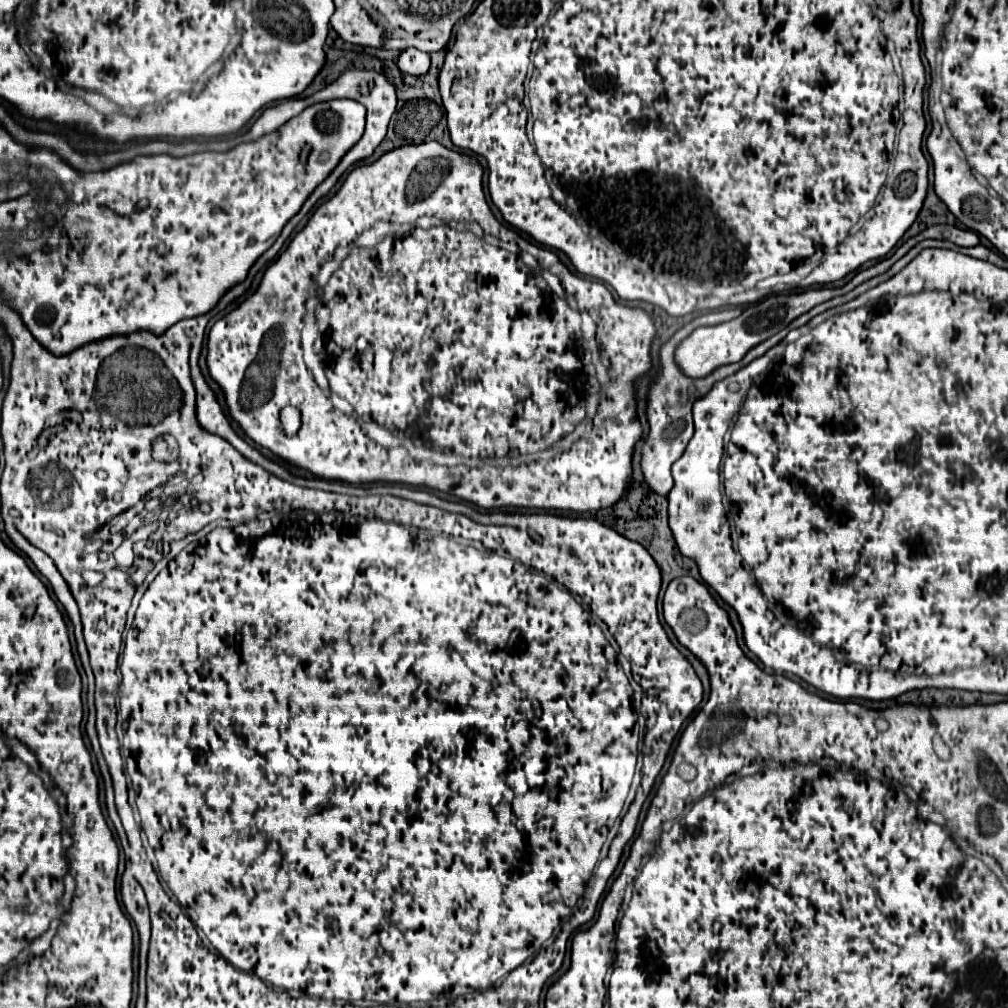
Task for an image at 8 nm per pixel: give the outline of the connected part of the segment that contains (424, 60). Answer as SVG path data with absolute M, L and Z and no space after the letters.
M404 49L398 59L398 69L408 75L424 75L430 67L430 55L418 49Z

